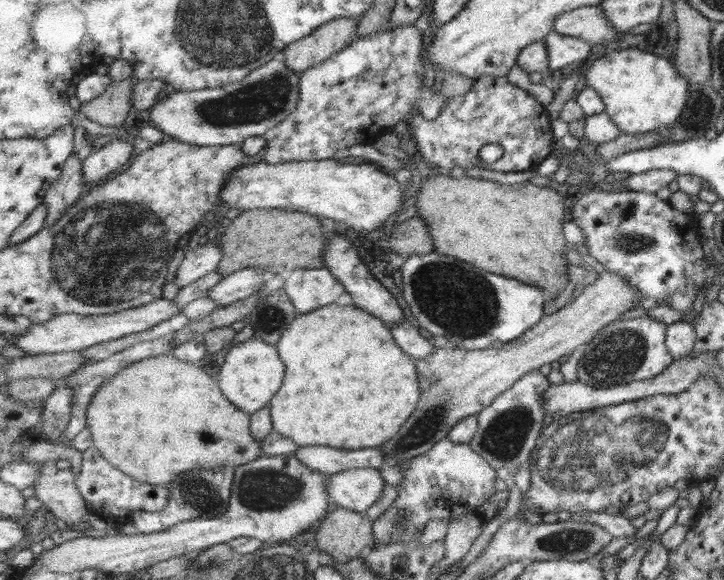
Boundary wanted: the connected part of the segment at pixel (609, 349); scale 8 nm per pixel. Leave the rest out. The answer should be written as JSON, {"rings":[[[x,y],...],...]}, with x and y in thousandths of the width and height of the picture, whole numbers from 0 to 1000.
{"rings":[[[894,543],[831,562],[807,597],[805,610],[796,626],[796,655],[834,671],[841,662],[883,657],[916,641],[931,621],[919,600],[919,567],[919,559]]]}

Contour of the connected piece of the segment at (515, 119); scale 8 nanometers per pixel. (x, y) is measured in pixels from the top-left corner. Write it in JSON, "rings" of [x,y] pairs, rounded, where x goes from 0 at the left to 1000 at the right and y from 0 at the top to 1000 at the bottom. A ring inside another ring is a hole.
{"rings":[[[670,129],[655,140],[649,155],[641,164],[631,164],[616,171],[609,197],[601,207],[590,207],[581,193],[573,193],[568,205],[566,233],[577,255],[576,262],[586,278],[593,279],[594,288],[606,293],[623,293],[628,286],[651,290],[659,286],[677,295],[689,297],[721,297],[744,286],[756,269],[765,262],[764,207],[754,183],[742,169],[736,169],[731,159],[706,145],[700,133],[686,134]],[[671,248],[691,248],[696,255],[692,276],[681,283],[667,279],[662,272],[664,255]]]}

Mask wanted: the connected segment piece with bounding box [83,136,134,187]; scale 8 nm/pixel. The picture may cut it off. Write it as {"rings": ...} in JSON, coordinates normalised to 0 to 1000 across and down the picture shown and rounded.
{"rings":[[[181,234],[177,247],[156,240],[116,272],[115,286],[120,321],[126,322],[128,314],[137,314],[140,307],[156,300],[159,293],[164,293],[170,283],[178,279],[178,272],[184,269],[184,238]]]}

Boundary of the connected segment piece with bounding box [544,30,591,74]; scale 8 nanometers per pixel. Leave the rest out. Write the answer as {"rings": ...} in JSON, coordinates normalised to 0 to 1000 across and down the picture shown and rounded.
{"rings":[[[762,52],[754,62],[751,71],[757,78],[761,100],[760,119],[767,128],[786,110],[794,110],[794,107],[805,103],[811,105],[811,97],[816,86],[815,76],[809,76],[807,69],[772,59],[767,52]]]}

